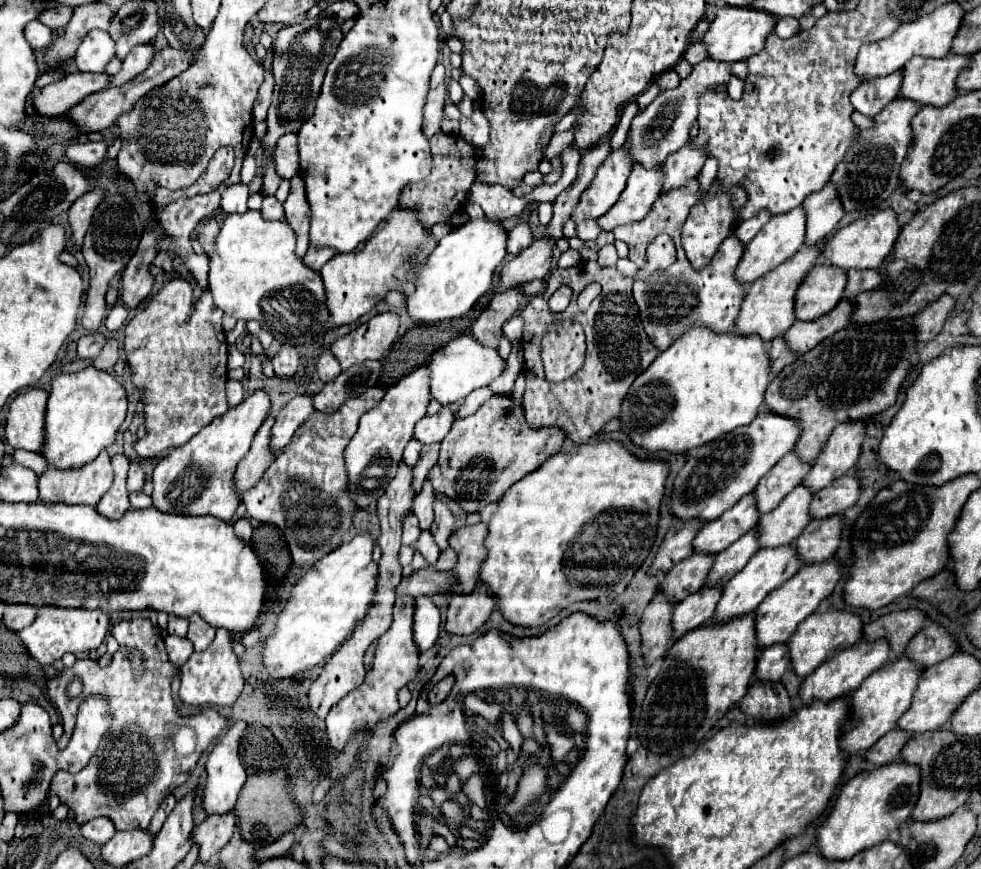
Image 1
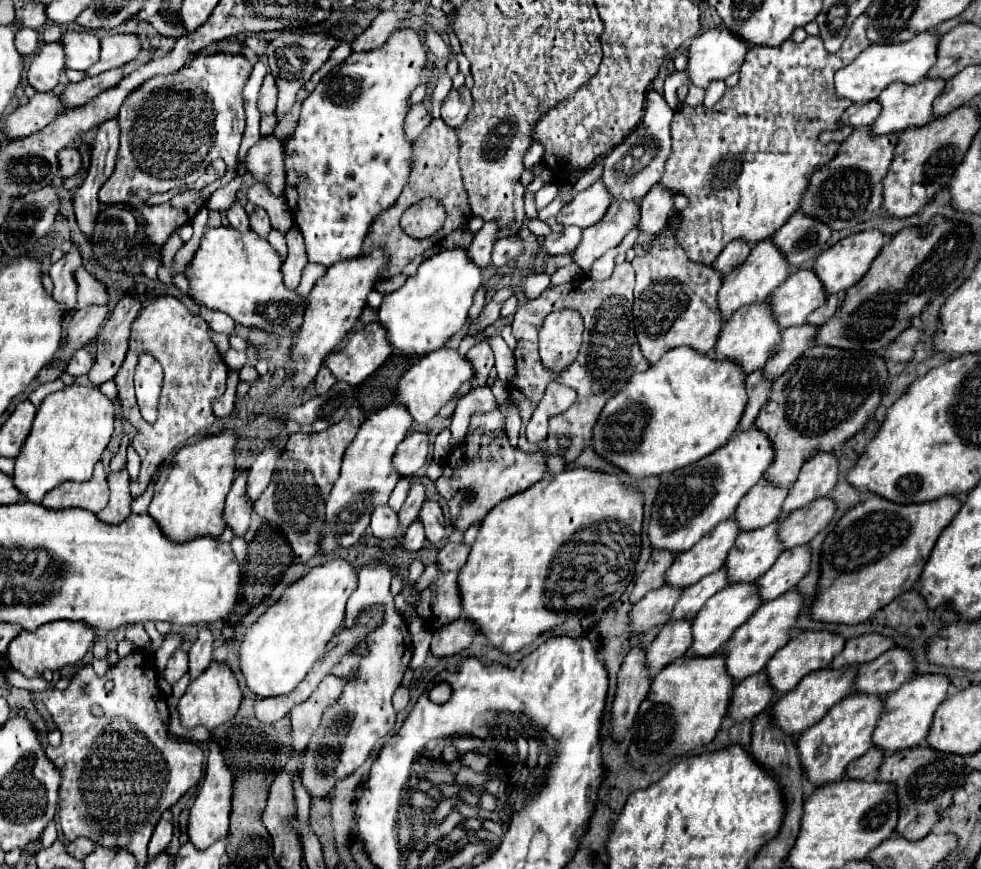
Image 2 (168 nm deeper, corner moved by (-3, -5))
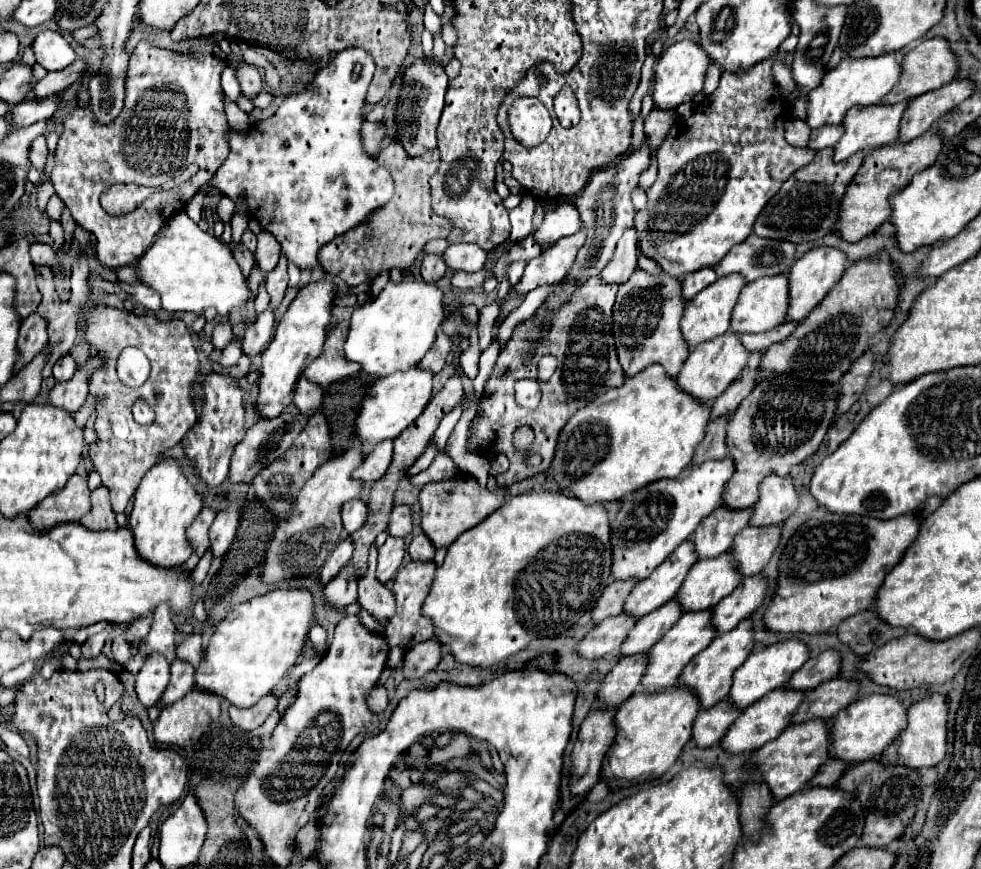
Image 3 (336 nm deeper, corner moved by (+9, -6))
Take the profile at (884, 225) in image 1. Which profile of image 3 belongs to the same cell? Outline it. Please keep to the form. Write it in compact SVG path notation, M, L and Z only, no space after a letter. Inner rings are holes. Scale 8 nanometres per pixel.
M818 247L818 249L808 251L804 257L800 257L788 273L790 303L788 303L788 315L784 321L802 321L824 299L824 295L838 283L846 265L848 265L846 255L832 247Z

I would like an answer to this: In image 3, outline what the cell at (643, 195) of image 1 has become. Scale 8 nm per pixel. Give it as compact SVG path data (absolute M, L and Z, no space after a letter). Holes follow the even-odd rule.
M578 231L576 235L556 241L554 247L550 247L548 251L544 251L542 255L538 255L528 263L522 279L512 287L514 293L526 295L540 285L554 285L562 281L566 271L572 267L576 253L584 245L584 241L586 241L584 231Z

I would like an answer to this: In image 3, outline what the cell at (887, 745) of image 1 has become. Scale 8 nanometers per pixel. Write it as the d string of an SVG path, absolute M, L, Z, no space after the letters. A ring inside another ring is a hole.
M830 759L824 767L820 767L816 779L812 779L812 783L808 783L808 787L820 787L820 785L834 787L844 771L846 771L846 763L842 763L838 759Z

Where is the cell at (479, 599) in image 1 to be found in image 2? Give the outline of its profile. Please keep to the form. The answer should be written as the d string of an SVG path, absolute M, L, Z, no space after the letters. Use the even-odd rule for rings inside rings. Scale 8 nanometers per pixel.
M458 618L456 622L450 622L448 626L442 626L440 630L436 630L430 652L434 656L458 654L472 644L476 632L478 632L476 626L472 626L472 622L468 622L468 618Z

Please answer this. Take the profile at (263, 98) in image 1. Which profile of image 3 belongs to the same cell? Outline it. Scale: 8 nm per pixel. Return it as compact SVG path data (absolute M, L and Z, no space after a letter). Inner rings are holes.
M238 63L238 65L234 65L234 69L236 69L236 77L240 81L244 97L252 99L254 95L258 95L264 89L264 79L262 79L260 71L254 65Z

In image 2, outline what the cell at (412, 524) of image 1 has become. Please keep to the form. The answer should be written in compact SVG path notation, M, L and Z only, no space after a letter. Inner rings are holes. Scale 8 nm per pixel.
M388 504L386 506L376 506L376 510L372 512L370 532L380 540L398 540L398 542L402 542L402 538L404 538L400 534L398 514Z

